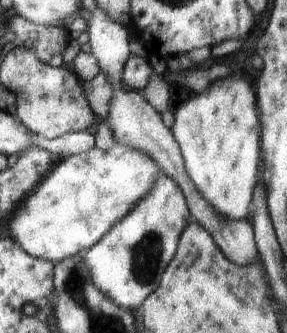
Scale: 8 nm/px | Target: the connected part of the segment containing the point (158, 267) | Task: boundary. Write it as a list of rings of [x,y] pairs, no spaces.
[[[162,169],[155,188],[135,210],[100,239],[82,260],[92,284],[122,308],[136,311],[159,288],[163,272],[178,252],[179,240],[191,221],[187,197]]]

